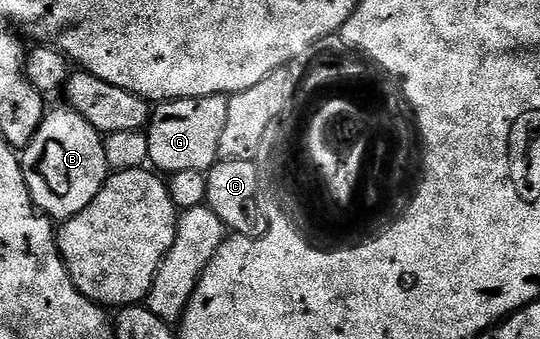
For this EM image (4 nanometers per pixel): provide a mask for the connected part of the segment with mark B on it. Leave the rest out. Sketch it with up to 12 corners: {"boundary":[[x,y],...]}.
{"boundary":[[49,109],[20,160],[33,206],[78,216],[110,173],[104,138]]}

